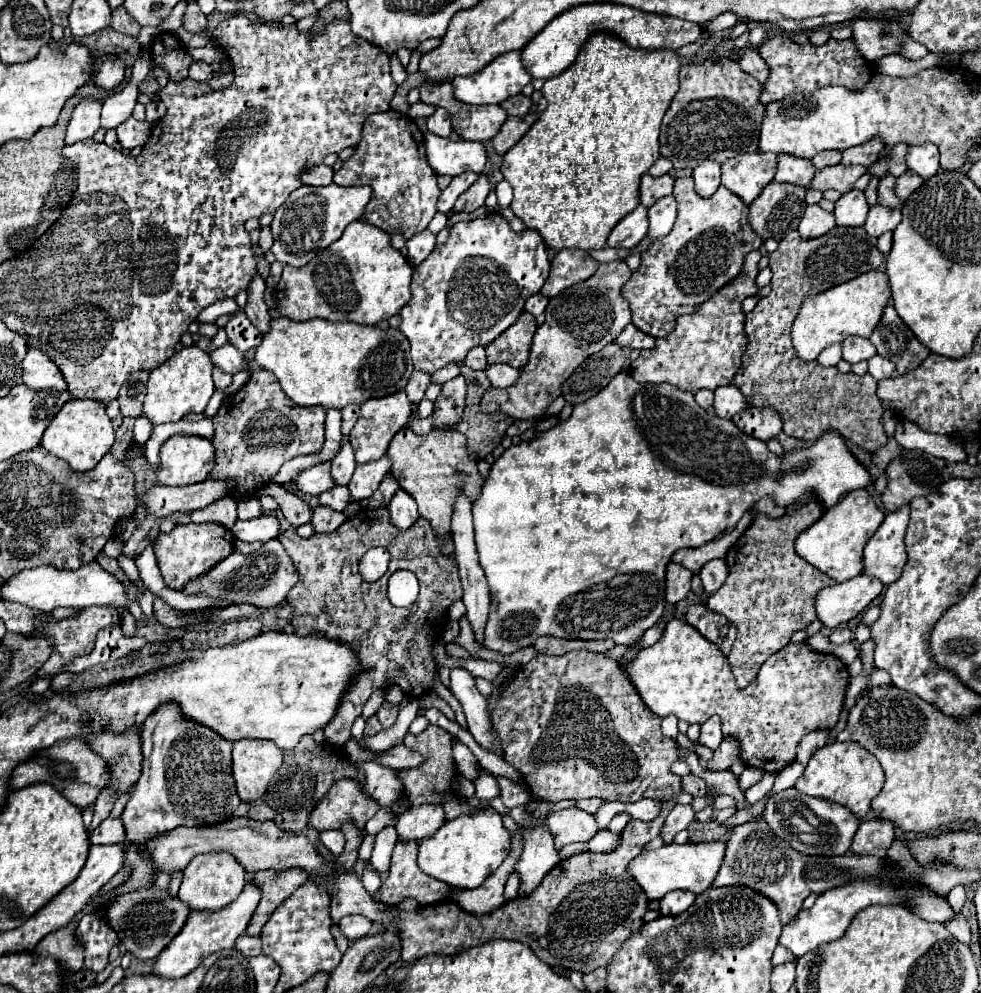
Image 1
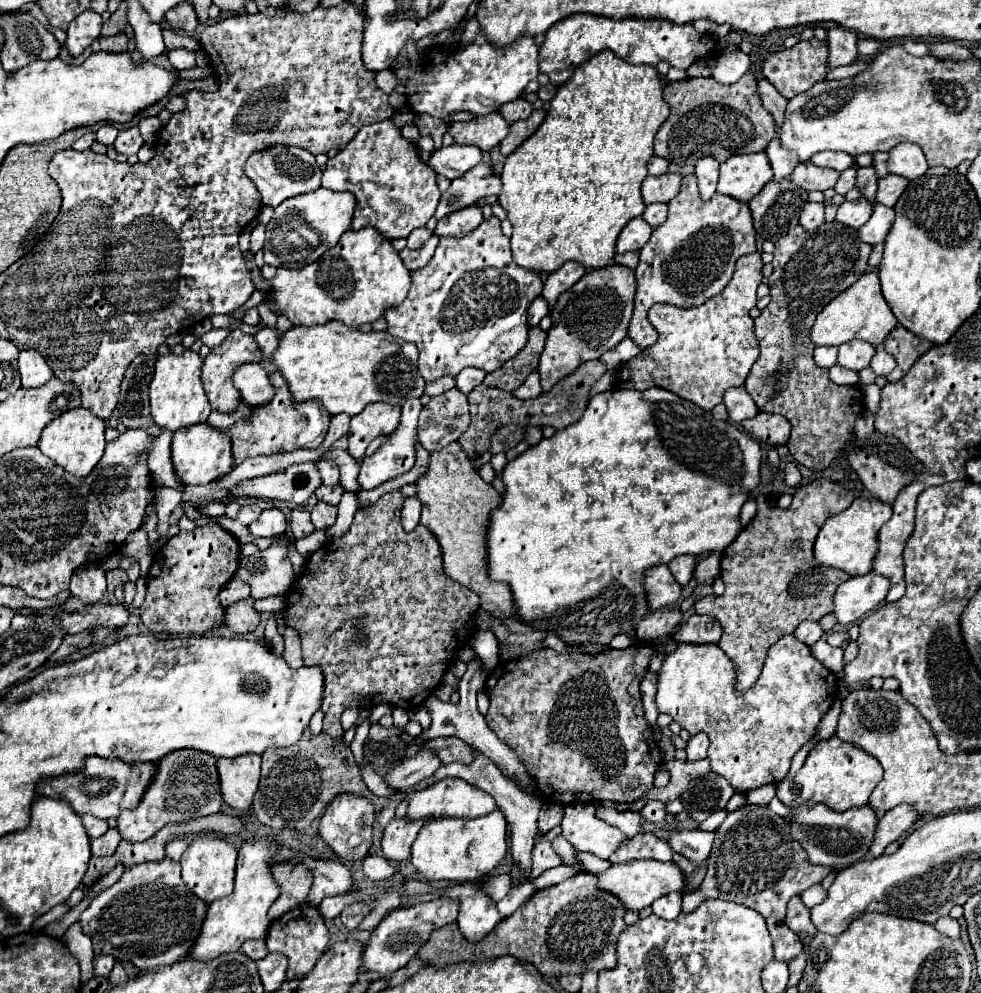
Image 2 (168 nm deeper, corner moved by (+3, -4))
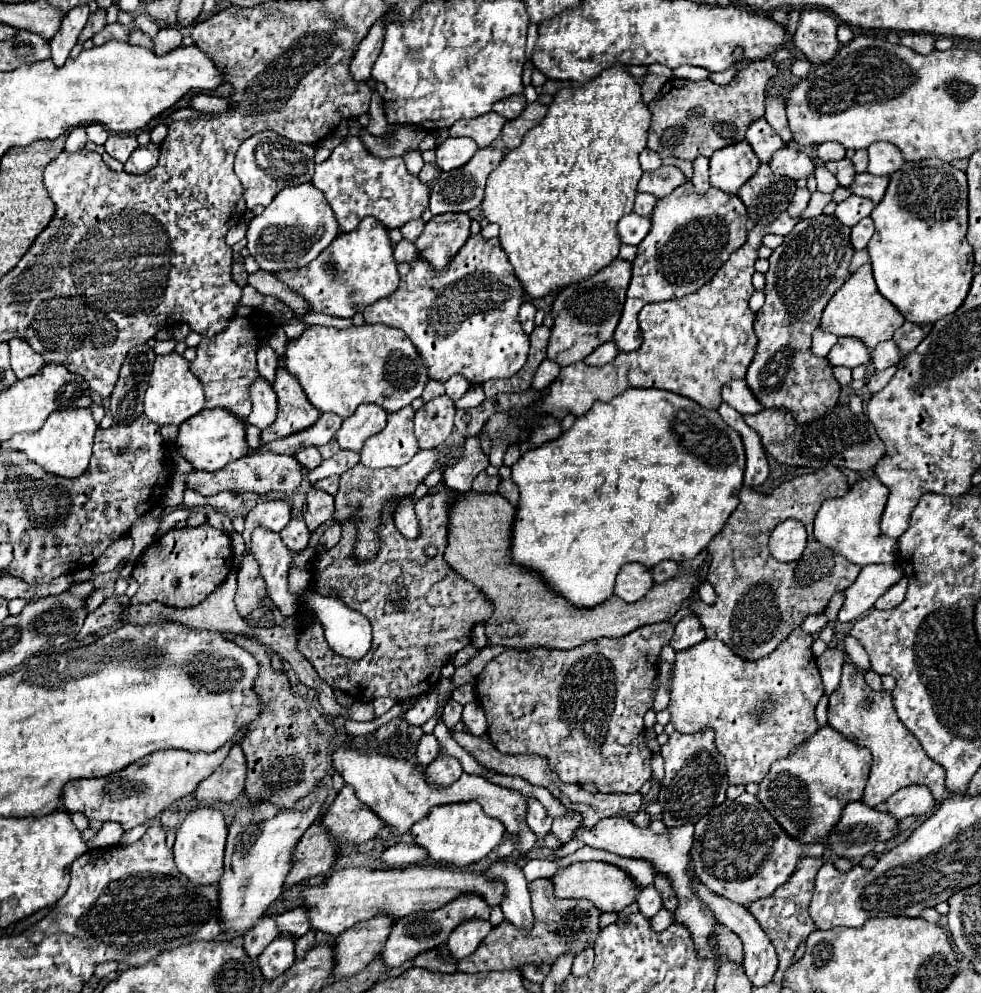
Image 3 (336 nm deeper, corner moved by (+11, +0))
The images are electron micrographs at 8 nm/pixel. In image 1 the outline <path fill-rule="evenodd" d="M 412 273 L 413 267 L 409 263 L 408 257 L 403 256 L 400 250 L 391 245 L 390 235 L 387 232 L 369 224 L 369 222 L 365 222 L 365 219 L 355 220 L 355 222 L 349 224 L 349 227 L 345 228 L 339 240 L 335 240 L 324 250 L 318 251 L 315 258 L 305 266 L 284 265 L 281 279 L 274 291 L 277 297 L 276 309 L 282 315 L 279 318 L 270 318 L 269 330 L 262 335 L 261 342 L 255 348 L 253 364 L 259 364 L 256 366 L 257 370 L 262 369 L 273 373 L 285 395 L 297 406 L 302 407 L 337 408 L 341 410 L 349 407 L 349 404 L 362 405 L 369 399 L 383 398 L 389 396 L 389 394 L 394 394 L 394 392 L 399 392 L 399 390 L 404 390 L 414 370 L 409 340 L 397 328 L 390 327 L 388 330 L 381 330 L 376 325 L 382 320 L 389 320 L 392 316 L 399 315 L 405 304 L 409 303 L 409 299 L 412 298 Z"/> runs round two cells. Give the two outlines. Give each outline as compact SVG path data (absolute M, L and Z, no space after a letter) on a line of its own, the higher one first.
M365 219L355 220L341 235L339 240L318 251L308 264L301 267L284 265L281 279L275 289L277 297L276 309L282 316L296 321L323 318L331 322L353 322L357 325L376 326L382 320L389 320L399 315L405 304L412 298L413 267L408 257L391 245L390 235L381 228L365 222Z
M282 315L279 316L279 318L270 318L269 330L262 335L261 342L257 345L257 348L255 348L254 356L253 364L259 364L256 366L257 370L262 369L273 373L281 389L293 403L302 407L323 407L324 409L337 408L341 410L349 407L349 404L362 405L369 399L383 398L389 396L389 394L394 394L394 392L399 392L399 390L404 390L414 370L410 355L409 340L407 340L407 337L405 337L402 332L398 331L397 328L390 327L388 330L381 330L381 328L377 326L357 325L353 322L331 322L323 318L313 318L302 321L296 321Z

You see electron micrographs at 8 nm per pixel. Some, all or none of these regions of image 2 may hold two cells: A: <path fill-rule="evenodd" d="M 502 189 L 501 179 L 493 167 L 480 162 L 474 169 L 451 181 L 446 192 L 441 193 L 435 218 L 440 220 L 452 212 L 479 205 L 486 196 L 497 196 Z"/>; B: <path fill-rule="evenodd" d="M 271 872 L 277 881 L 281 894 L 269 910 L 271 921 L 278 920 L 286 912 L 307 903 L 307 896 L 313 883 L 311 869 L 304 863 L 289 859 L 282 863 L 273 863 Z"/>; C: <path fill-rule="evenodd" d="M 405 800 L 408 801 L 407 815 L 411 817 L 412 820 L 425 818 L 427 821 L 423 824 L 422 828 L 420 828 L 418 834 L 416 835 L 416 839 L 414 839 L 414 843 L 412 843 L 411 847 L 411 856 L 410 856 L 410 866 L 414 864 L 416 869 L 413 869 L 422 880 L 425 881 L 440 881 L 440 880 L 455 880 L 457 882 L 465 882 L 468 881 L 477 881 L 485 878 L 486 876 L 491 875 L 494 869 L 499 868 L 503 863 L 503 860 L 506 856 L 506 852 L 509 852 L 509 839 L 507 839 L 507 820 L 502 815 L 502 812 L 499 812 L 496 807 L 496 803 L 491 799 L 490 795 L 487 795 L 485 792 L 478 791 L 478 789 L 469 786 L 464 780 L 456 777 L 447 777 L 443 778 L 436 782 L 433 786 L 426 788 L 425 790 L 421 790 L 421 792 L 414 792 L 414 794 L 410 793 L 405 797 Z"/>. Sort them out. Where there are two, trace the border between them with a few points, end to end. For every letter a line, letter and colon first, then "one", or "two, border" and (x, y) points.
A: one
B: one
C: two, border (496, 810), (494, 809), (475, 817), (441, 815), (427, 819)

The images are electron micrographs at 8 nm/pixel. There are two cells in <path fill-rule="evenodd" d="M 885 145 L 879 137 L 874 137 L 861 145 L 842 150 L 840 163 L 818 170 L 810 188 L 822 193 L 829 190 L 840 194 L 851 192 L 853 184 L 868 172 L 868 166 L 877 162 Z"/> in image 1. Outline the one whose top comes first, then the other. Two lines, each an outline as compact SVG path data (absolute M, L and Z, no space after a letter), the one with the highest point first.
M879 137L871 138L861 145L842 150L840 163L842 166L856 164L865 165L866 167L871 166L874 162L877 162L885 145Z
M841 163L818 170L812 180L810 188L824 193L835 190L840 194L847 194L854 190L853 184L868 172L868 167L861 164L842 166Z

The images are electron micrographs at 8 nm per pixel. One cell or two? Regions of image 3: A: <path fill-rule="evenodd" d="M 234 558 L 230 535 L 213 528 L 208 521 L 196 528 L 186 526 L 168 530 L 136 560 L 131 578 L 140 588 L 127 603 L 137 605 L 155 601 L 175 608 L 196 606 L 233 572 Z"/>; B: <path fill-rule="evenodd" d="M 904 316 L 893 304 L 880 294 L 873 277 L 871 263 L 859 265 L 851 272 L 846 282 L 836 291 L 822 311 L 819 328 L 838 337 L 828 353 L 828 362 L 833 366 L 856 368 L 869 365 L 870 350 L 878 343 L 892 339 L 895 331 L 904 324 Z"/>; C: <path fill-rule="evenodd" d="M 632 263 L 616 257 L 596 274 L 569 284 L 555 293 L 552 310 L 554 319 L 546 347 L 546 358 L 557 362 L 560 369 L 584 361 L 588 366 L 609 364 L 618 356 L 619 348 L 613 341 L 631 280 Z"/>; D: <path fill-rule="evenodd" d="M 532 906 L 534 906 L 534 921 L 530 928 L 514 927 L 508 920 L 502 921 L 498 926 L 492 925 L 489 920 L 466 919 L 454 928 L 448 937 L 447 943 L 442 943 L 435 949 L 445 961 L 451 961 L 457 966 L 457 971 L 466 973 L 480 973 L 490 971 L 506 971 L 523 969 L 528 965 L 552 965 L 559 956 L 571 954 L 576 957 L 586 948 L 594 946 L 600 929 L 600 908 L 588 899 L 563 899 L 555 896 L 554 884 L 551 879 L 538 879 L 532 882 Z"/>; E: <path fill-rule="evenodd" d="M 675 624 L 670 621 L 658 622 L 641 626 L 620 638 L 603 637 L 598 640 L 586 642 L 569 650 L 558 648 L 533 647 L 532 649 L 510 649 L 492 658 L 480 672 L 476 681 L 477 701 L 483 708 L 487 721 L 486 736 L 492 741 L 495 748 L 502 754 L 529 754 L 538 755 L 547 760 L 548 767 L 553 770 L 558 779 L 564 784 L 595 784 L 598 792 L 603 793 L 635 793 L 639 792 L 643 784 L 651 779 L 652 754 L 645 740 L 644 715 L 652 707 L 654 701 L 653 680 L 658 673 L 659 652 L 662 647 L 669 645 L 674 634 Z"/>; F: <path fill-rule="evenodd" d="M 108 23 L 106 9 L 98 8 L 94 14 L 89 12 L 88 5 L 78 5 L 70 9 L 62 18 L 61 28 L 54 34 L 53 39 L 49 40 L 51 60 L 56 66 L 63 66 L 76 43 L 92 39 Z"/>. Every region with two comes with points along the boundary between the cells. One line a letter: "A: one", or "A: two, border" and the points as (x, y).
A: one
B: two, border (838, 337), (857, 337), (870, 349)
C: two, border (612, 341), (605, 341), (596, 347), (584, 360)
D: two, border (495, 927), (465, 957), (456, 957), (448, 949), (447, 943)
E: one
F: two, border (91, 13), (79, 33), (79, 42)

